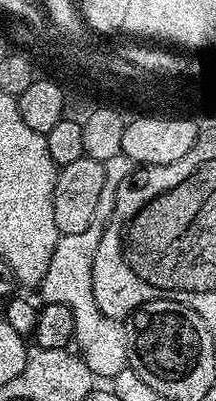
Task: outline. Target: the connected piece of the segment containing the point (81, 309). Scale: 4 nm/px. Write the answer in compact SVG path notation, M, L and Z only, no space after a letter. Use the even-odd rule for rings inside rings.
M123 154L111 157L111 161L105 163L103 193L99 196L99 205L95 209L91 225L87 225L83 233L61 236L61 240L55 245L55 253L51 253L47 273L43 273L43 281L39 288L39 294L45 303L67 305L67 309L71 309L76 350L84 359L87 369L91 369L91 373L98 380L112 381L115 373L123 373L123 369L129 366L125 328L118 320L104 315L99 305L95 305L95 293L91 289L91 269L95 261L95 249L99 249L99 241L105 232L105 222L115 209L115 193L119 193L119 185L128 175L132 175L134 170L133 160Z

